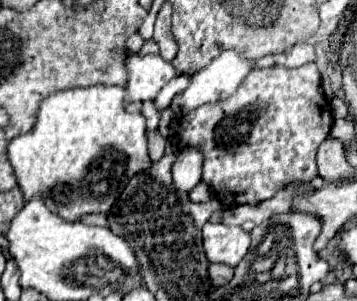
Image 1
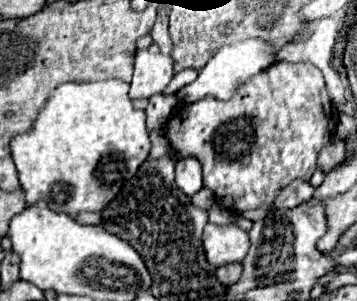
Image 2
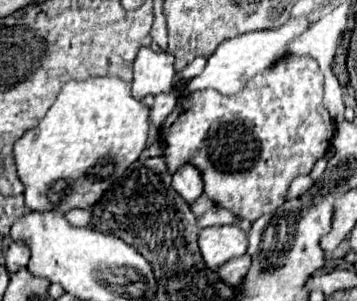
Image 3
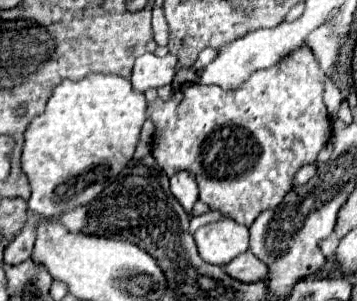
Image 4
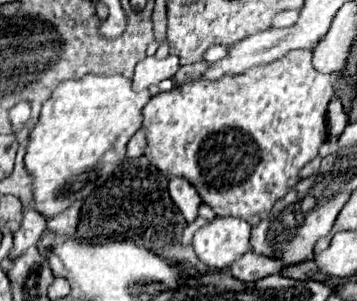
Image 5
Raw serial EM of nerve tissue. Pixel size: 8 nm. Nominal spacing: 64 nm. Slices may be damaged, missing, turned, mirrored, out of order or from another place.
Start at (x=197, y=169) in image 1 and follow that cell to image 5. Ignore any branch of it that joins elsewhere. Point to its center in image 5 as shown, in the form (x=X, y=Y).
(x=185, y=196)

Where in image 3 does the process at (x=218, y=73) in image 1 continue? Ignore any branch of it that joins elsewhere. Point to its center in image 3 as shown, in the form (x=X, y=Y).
(x=235, y=61)

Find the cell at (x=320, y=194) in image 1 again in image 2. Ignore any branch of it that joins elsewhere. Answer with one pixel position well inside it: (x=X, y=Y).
(x=341, y=211)

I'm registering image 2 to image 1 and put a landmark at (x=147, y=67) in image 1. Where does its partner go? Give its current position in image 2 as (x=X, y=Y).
(x=147, y=67)

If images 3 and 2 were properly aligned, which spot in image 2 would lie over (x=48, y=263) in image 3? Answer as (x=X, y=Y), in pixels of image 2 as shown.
(x=43, y=264)

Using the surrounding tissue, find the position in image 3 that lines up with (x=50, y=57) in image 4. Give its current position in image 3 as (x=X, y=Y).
(x=49, y=60)

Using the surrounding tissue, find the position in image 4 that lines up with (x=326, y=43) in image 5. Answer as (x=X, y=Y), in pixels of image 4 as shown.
(x=323, y=42)

